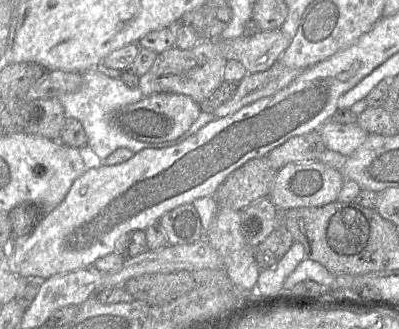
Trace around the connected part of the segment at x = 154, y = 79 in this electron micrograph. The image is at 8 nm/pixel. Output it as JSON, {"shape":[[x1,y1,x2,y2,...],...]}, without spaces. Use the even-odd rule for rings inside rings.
{"shape":[[201,39,194,47,186,50,174,47,157,55,149,71,139,78,138,88,144,96,149,96,154,93,183,94,191,97,195,102,200,104,224,81,223,73,227,61,221,52,219,40]]}

